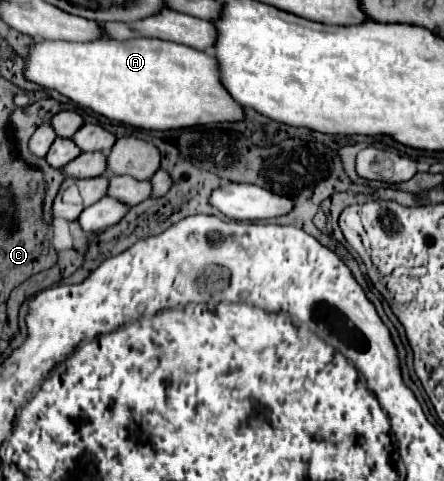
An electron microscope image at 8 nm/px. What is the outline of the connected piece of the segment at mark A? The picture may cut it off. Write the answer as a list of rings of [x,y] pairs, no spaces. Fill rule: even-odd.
[[[138,38],[128,42],[98,40],[98,42],[54,42],[36,40],[26,60],[26,78],[48,88],[58,90],[76,104],[92,108],[110,120],[124,122],[144,130],[176,130],[204,126],[212,122],[242,122],[244,108],[230,96],[220,82],[220,64],[214,56],[176,42],[162,42],[154,38]]]

